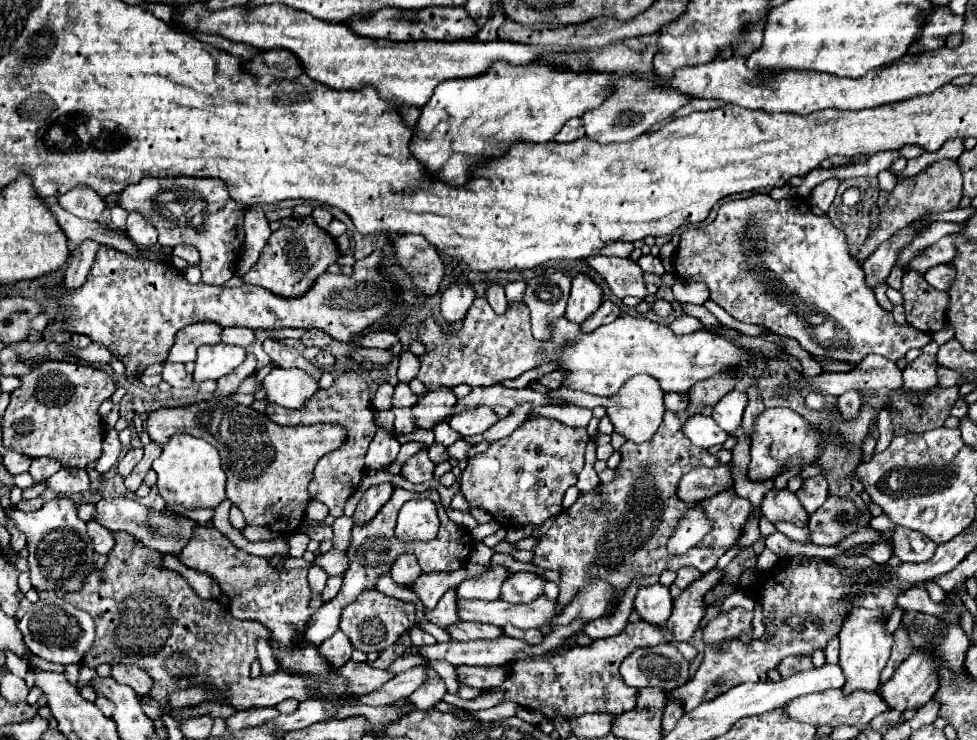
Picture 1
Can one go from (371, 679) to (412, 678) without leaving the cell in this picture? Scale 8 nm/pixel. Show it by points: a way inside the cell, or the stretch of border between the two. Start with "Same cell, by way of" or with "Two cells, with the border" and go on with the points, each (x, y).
Two cells, with the border (349, 699), (351, 697), (358, 697), (359, 695), (375, 692), (376, 690), (379, 690), (386, 682), (388, 682), (388, 680), (391, 680), (393, 677)

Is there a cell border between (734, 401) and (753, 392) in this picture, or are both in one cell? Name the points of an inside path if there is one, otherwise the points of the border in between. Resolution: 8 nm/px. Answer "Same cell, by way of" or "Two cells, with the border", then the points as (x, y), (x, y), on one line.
Two cells, with the border (741, 426), (744, 410), (746, 409), (748, 401), (748, 397), (745, 392)

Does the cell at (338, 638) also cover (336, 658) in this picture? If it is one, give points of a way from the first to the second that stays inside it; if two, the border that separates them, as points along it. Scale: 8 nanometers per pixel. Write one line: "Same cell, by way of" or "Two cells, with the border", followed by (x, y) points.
Same cell, by way of (337, 648)

